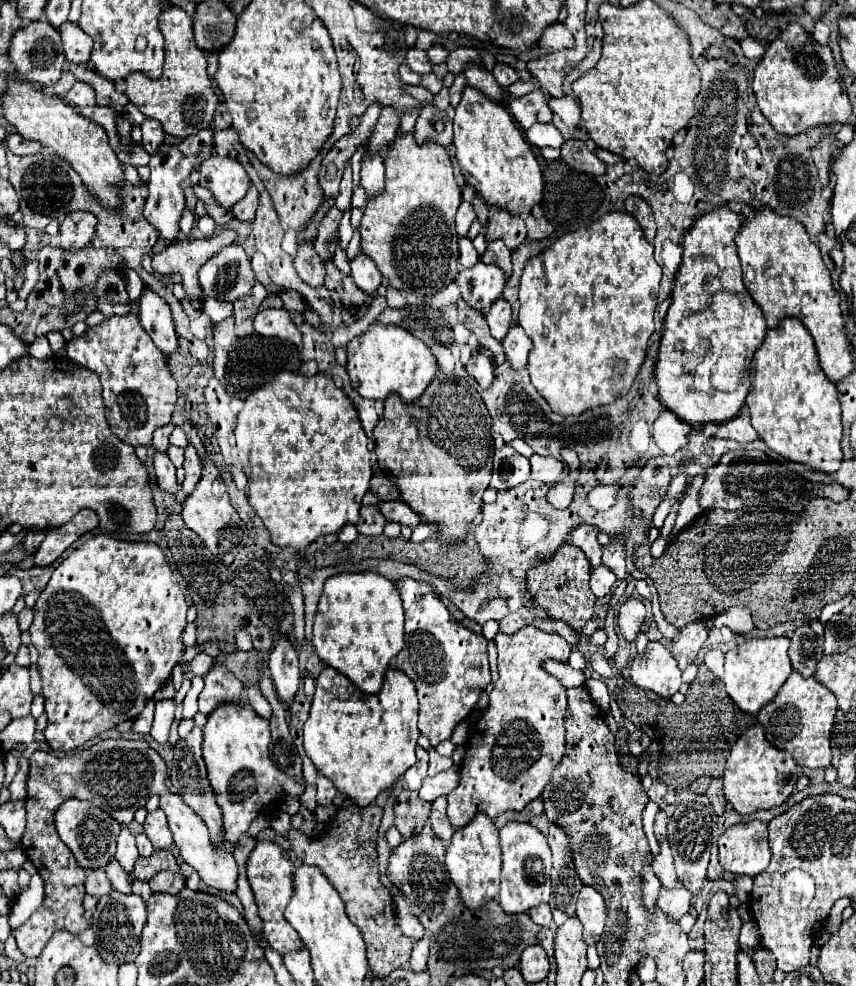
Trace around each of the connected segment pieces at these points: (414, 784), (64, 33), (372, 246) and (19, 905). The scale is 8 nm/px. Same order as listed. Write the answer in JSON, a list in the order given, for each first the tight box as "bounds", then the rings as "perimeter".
[{"bounds":[403,746,429,790],"perimeter":[[[417,746],[417,762],[403,774],[403,780],[407,782],[409,790],[419,790],[423,778],[427,776],[427,762],[429,762],[429,752],[421,746]]]},{"bounds":[59,22,93,64],"perimeter":[[[73,22],[61,24],[59,34],[61,34],[61,44],[63,44],[67,60],[75,62],[75,64],[87,64],[89,56],[91,56],[91,48],[93,48],[91,36],[85,34],[81,30],[81,26],[77,26]]]},{"bounds":[361,132,461,296],"perimeter":[[[399,132],[397,134],[397,140],[391,144],[387,156],[385,156],[385,190],[383,194],[379,194],[377,198],[371,198],[365,206],[365,212],[363,212],[363,220],[361,220],[361,250],[375,262],[375,266],[379,268],[379,272],[383,274],[383,278],[387,280],[387,284],[395,290],[401,290],[401,292],[415,292],[415,294],[423,294],[423,296],[429,296],[429,294],[435,294],[439,292],[443,286],[451,284],[455,280],[455,276],[459,274],[459,236],[455,232],[455,212],[461,204],[461,186],[457,184],[455,180],[455,172],[453,172],[453,164],[449,160],[449,154],[445,152],[443,146],[439,144],[425,144],[425,146],[419,146],[413,138],[413,134],[403,134]]]},{"bounds":[9,874,45,930],"perimeter":[[[35,874],[31,878],[31,884],[27,890],[23,890],[13,908],[11,908],[11,914],[9,914],[9,924],[11,924],[11,930],[19,928],[21,924],[25,924],[29,920],[29,916],[41,906],[41,902],[45,900],[45,894],[43,894],[43,880],[39,874]]]}]

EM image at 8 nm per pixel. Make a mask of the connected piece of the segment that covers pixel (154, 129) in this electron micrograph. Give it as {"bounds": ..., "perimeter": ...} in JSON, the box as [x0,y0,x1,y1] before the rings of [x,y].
{"bounds":[141,118,165,154],"perimeter":[[[145,118],[143,124],[141,124],[141,132],[143,132],[143,146],[145,146],[145,150],[149,154],[153,154],[159,148],[159,144],[163,142],[163,136],[165,136],[161,124],[157,120],[153,120],[153,118]]]}

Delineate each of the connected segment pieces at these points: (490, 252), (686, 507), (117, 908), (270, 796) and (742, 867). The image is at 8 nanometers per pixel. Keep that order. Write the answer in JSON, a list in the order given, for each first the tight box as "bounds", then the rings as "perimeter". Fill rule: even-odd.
[{"bounds":[481,240,511,276],"perimeter":[[[491,240],[481,260],[487,264],[501,264],[501,268],[507,270],[507,276],[511,274],[511,250],[503,244],[503,240]]]},{"bounds":[669,474,703,538],"perimeter":[[[697,474],[693,478],[693,482],[687,486],[687,492],[679,504],[679,510],[677,510],[677,520],[675,520],[675,526],[673,526],[673,532],[669,538],[675,538],[685,526],[689,526],[689,522],[693,522],[703,510],[699,506],[699,492],[701,492],[701,486],[703,486],[703,474]]]},{"bounds":[91,890,147,964],"perimeter":[[[111,890],[109,894],[99,898],[99,904],[95,906],[91,930],[95,932],[95,946],[99,956],[109,964],[127,964],[137,958],[139,942],[141,942],[141,930],[147,920],[147,906],[139,894],[123,894],[117,890]]]},{"bounds":[203,704,305,844],"perimeter":[[[219,704],[203,728],[203,760],[207,764],[207,778],[217,794],[217,804],[223,812],[223,832],[229,844],[235,844],[255,816],[265,812],[271,800],[285,798],[289,794],[299,796],[305,790],[305,782],[295,782],[283,774],[269,752],[271,734],[269,722],[255,714],[247,704]]]},{"bounds":[719,820,771,876],"perimeter":[[[753,820],[727,828],[719,838],[719,862],[733,874],[757,876],[771,860],[767,824]]]}]

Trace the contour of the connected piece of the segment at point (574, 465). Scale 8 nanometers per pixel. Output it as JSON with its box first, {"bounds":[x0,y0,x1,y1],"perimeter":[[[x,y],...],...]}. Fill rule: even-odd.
{"bounds":[560,447,580,471],"perimeter":[[[563,447],[560,451],[563,461],[571,469],[571,471],[578,470],[580,466],[580,461],[576,452],[568,447]]]}

